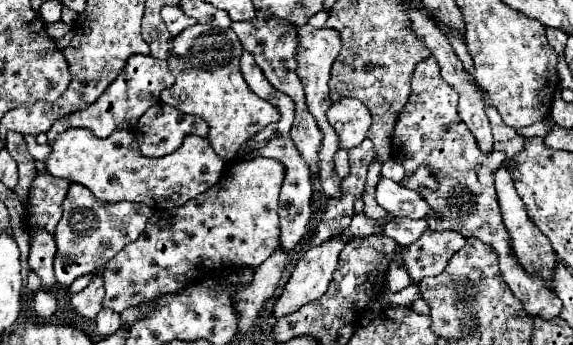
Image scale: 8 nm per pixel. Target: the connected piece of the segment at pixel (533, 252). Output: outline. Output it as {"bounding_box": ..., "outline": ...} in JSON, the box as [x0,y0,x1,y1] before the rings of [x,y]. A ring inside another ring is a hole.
{"bounding_box":[494,166,556,286],"outline":[[[500,166],[494,170],[494,188],[498,194],[498,202],[500,202],[500,210],[502,210],[502,218],[504,218],[504,226],[512,238],[512,248],[514,254],[522,260],[522,264],[526,264],[526,272],[538,272],[542,276],[542,280],[546,282],[546,286],[550,286],[550,268],[554,268],[554,260],[556,254],[548,242],[546,236],[542,236],[542,232],[538,230],[538,226],[532,224],[532,220],[528,218],[526,206],[522,202],[522,198],[518,196],[516,188],[514,188],[514,180],[510,170],[506,170],[506,166]]]}

